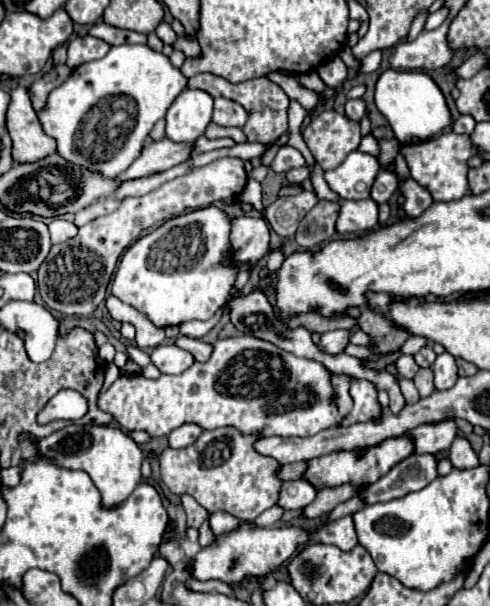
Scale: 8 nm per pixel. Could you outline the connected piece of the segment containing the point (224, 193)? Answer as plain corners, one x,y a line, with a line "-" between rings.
218,158
190,174
162,184
160,188
138,196
124,198
120,208
112,214
100,216
78,230
70,242
54,244
42,266
38,268
38,294
44,304
64,316
90,316
106,298
106,288
122,252
136,242
144,232
158,228
168,218
190,210
206,208
220,200
234,200
246,186
244,162
240,158

